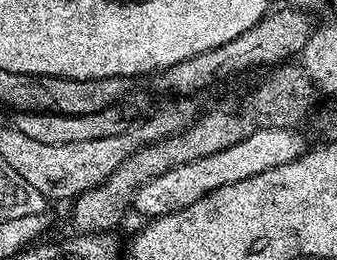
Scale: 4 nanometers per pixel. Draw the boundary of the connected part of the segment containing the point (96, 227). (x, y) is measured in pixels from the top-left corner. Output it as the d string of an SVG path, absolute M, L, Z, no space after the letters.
M286 62L275 69L273 76L268 76L257 88L252 88L237 104L228 104L225 108L216 108L213 112L197 115L188 127L183 128L176 136L167 136L161 140L140 148L106 182L86 190L81 196L71 201L72 224L80 234L108 232L115 229L119 222L120 212L131 205L136 191L147 180L158 174L166 174L166 170L174 170L174 166L182 166L186 162L196 162L206 154L216 154L226 146L234 146L234 142L242 142L250 134L258 130L271 128L290 128L299 125L304 115L313 111L312 96L314 89L312 79L304 73L303 67L296 62Z

